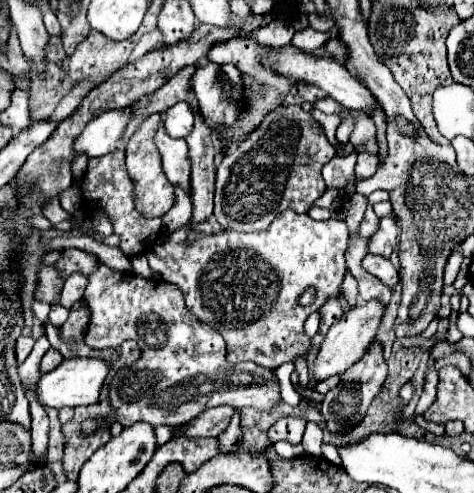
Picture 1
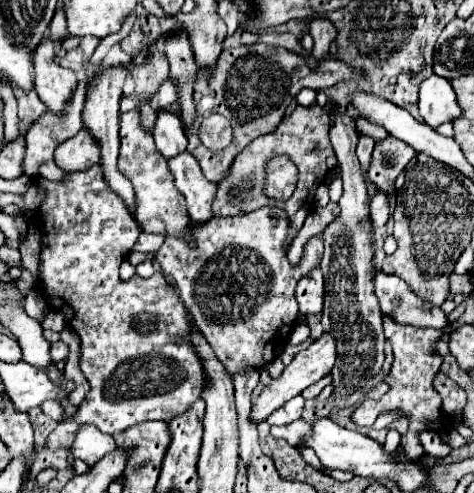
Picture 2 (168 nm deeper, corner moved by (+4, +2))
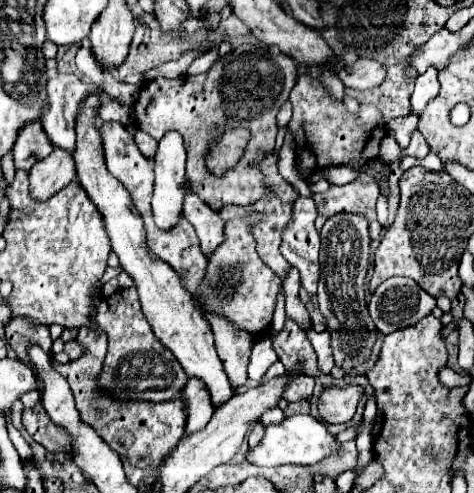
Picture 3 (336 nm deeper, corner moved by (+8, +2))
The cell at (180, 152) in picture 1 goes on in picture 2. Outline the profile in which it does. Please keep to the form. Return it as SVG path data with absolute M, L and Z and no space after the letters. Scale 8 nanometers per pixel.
M190 152L178 154L168 162L170 172L176 178L176 188L184 194L188 212L194 224L204 224L208 222L214 212L212 212L212 202L216 196L216 184L208 182L200 170L200 164L196 158L192 158Z

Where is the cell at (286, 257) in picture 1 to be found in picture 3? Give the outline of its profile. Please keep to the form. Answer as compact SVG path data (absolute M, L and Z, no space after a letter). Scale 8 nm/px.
M248 214L246 218L228 220L224 226L224 242L208 258L208 270L204 272L204 282L200 282L200 298L212 314L224 314L228 322L248 330L254 340L264 336L272 326L272 316L276 308L276 298L280 294L280 278L256 252L256 240L252 236L252 226L262 222L264 214Z

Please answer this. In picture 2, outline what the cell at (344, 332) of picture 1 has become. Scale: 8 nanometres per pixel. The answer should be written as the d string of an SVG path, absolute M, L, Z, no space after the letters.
M324 332L312 346L308 346L308 348L302 350L302 352L298 352L298 354L294 356L292 364L286 366L284 372L282 372L276 380L272 380L268 386L264 386L264 390L262 390L260 396L258 396L258 400L252 404L250 420L252 420L254 424L264 422L274 410L278 410L278 408L280 408L282 404L286 404L290 398L298 396L304 388L308 388L310 384L314 384L314 382L318 382L322 376L326 376L326 374L332 370L334 362L336 362L336 342L334 342L334 338L332 338L328 332Z

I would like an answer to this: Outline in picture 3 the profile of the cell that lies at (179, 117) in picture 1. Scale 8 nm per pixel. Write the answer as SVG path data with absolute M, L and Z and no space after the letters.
M176 132L164 134L158 140L156 150L156 186L152 196L152 212L156 226L162 230L172 228L178 222L182 212L182 180L184 180L184 164L186 150L184 140Z

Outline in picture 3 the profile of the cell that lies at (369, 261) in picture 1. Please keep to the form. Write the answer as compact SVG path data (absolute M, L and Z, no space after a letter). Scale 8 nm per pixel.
M388 278L382 282L368 304L370 316L382 334L412 326L412 322L432 314L436 300L412 278Z

